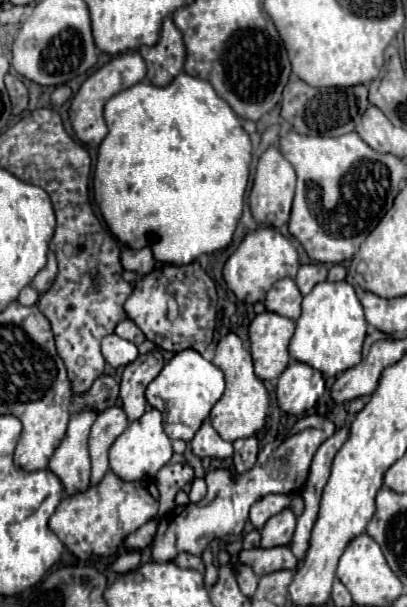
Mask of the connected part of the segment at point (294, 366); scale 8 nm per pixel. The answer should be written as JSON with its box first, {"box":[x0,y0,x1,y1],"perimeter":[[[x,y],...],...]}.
{"box":[278,361,324,415],"perimeter":[[[292,361],[278,377],[278,407],[290,415],[306,413],[324,395],[324,375],[306,363]]]}

